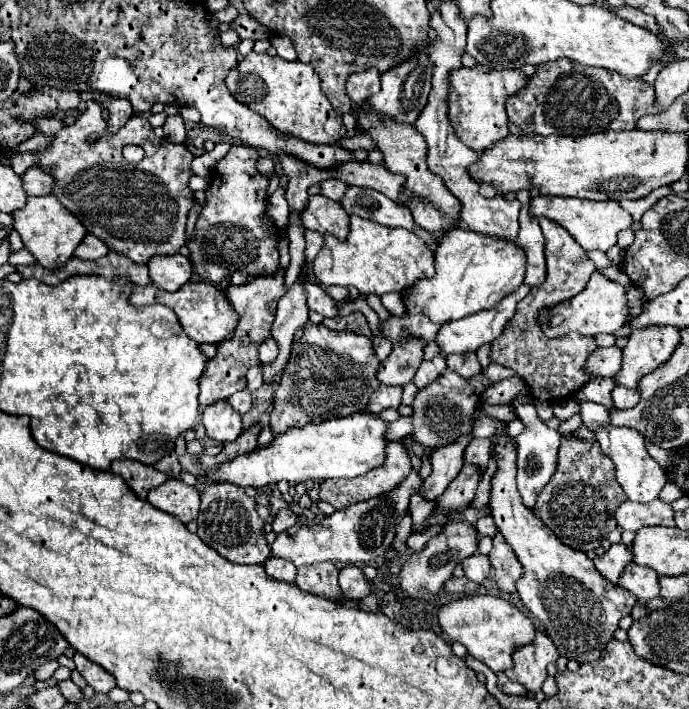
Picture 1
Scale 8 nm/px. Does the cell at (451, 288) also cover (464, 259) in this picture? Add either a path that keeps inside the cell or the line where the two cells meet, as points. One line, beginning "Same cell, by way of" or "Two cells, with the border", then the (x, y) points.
Same cell, by way of (456, 274)

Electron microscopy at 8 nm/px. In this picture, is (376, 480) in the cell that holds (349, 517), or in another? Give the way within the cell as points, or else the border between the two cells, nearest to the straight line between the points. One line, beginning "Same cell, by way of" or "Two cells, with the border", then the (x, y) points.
Two cells, with the border (336, 510), (343, 510), (348, 508), (348, 506), (352, 506), (352, 504), (381, 496), (395, 488)

